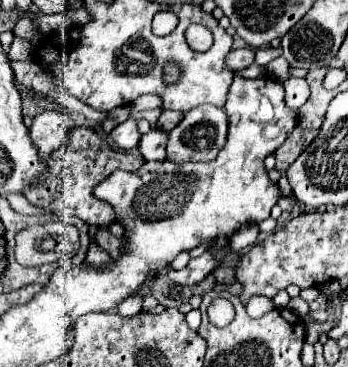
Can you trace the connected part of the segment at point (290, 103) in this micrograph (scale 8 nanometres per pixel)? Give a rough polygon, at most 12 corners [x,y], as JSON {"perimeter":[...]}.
{"perimeter":[[304,78],[284,82],[286,106],[294,112],[308,100]]}

